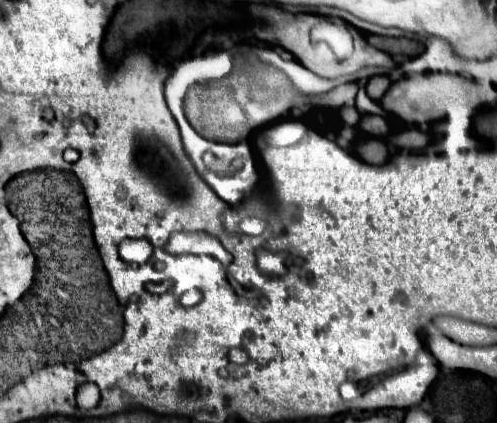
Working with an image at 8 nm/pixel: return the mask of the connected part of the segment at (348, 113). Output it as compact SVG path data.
M341 107L341 109L339 109L339 115L341 115L341 119L343 119L347 125L351 125L351 127L355 127L355 125L359 123L359 119L361 119L361 113L359 113L355 107Z

